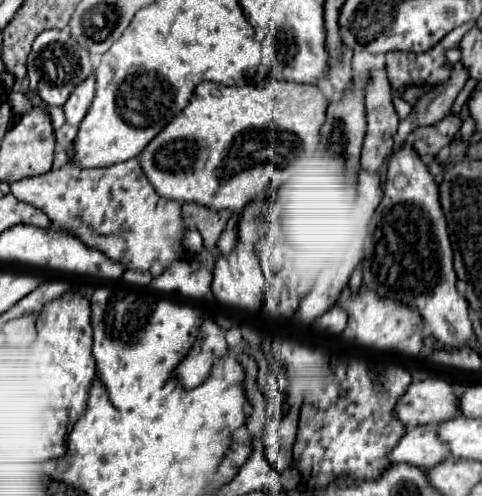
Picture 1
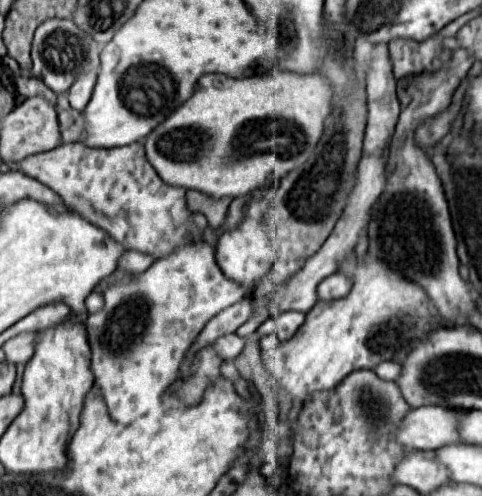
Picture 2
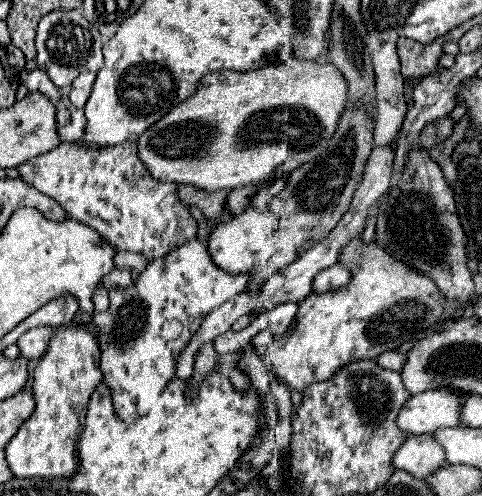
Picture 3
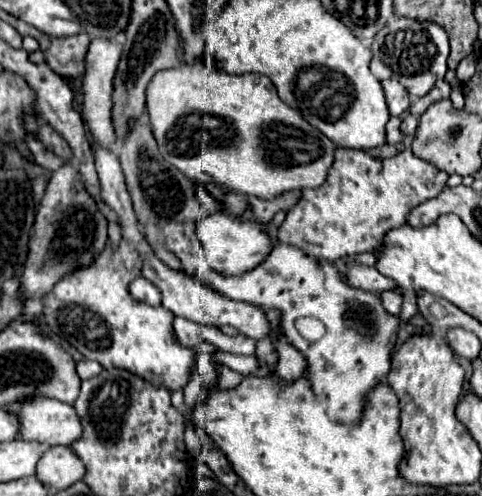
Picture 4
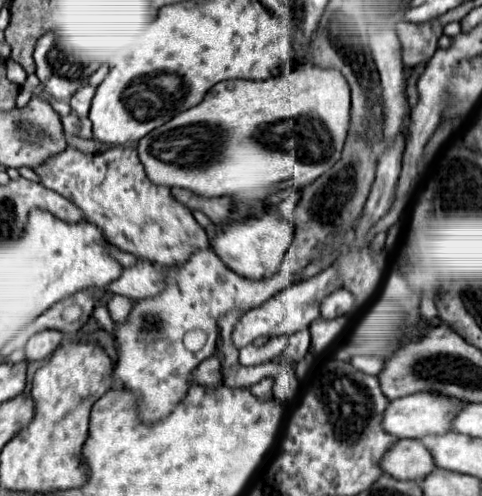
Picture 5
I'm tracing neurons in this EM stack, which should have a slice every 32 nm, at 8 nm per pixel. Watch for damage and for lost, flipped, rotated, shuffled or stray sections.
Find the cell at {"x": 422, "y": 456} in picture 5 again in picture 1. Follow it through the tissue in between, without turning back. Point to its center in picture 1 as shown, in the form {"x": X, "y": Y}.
{"x": 422, "y": 446}

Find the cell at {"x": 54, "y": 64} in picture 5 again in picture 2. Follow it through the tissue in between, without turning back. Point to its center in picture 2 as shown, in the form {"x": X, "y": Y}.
{"x": 61, "y": 53}

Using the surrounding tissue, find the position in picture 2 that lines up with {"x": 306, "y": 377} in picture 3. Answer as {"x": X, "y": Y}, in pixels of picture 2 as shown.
{"x": 309, "y": 383}

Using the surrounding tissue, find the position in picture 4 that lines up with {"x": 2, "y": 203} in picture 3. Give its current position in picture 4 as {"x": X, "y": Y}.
{"x": 472, "y": 208}

